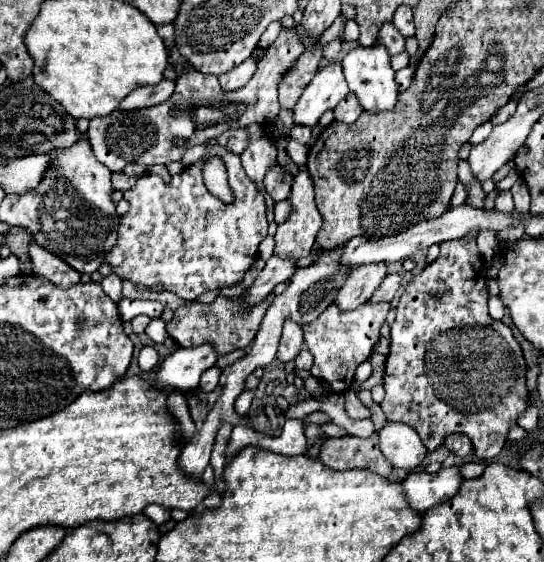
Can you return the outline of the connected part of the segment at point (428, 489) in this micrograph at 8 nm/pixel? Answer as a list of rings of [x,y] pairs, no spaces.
[[[441,468],[435,474],[427,472],[411,472],[403,482],[403,494],[409,506],[423,514],[435,504],[441,504],[449,498],[453,498],[459,490],[461,484],[461,474],[459,468]]]

